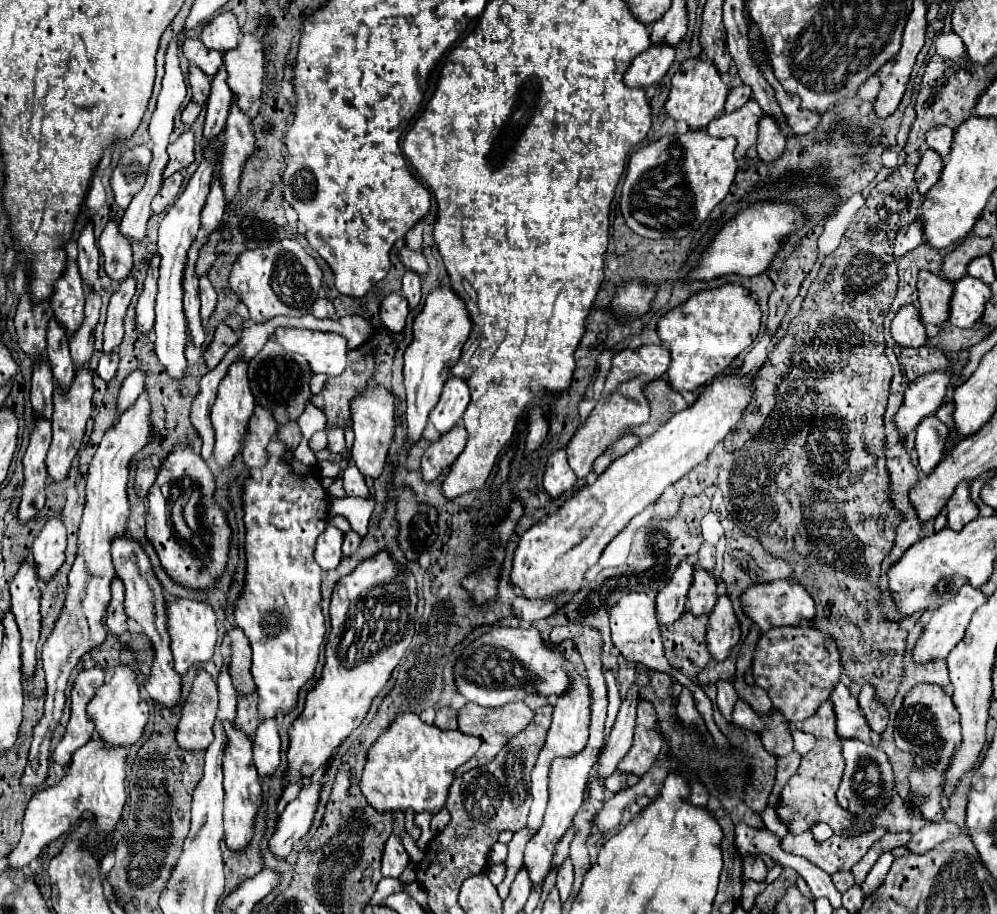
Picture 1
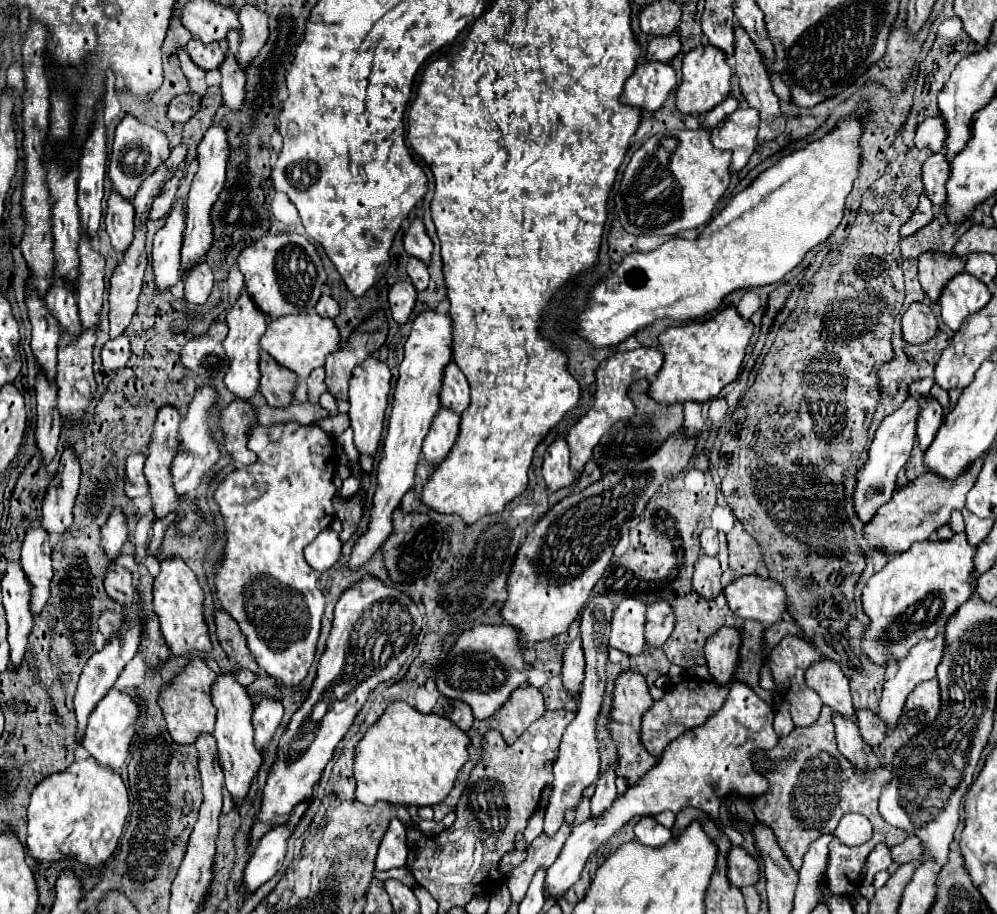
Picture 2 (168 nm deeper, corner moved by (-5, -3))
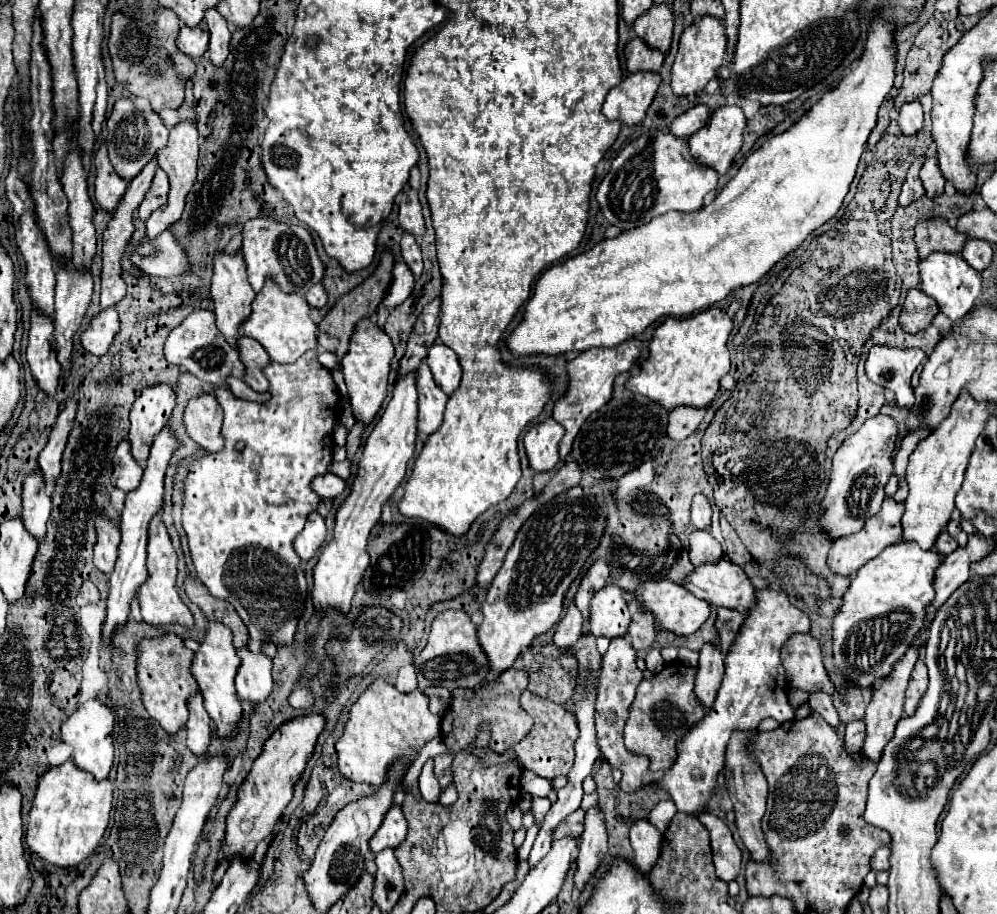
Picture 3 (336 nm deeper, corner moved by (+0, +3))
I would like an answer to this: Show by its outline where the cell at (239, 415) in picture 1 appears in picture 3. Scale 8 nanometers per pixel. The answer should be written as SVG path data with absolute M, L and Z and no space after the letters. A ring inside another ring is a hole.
M236 251L236 253L216 253L214 255L210 295L214 299L214 313L216 313L216 325L218 325L218 329L222 331L222 335L232 345L236 345L236 339L240 337L238 325L242 325L242 321L246 321L246 317L250 315L250 303L256 297L252 285L248 283L246 263L244 263L244 257L242 257L242 251Z

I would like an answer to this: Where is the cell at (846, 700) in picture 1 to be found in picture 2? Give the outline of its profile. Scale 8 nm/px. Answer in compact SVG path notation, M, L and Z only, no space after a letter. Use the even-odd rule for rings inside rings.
M823 659L823 663L815 663L815 667L807 669L807 685L821 697L825 705L829 705L837 715L845 719L853 719L857 709L851 699L849 681L843 675L843 671L829 663L829 659Z

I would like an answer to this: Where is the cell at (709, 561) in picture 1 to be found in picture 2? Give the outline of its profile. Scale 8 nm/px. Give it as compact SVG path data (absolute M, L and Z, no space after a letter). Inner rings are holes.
M705 529L701 533L701 549L705 555L709 557L715 557L717 551L719 551L719 539L717 539L717 531L713 529Z

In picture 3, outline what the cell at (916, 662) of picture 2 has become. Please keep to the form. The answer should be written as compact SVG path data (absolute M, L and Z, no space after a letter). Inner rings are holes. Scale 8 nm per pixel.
M908 649L906 655L902 657L902 661L896 661L894 665L894 673L890 677L886 677L886 681L882 681L874 695L872 695L872 701L870 705L866 707L866 717L864 717L864 723L866 723L866 739L864 739L864 745L860 749L862 757L866 761L878 761L884 747L888 745L888 741L894 737L894 729L896 729L896 723L902 719L904 715L904 691L906 691L906 685L910 681L910 673L914 669L914 663L918 661L920 657L920 649Z

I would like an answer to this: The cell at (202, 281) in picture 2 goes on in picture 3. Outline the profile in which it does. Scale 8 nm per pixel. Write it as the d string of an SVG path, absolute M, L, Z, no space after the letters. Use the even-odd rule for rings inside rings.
M162 231L154 239L146 237L142 243L152 243L152 253L140 255L134 249L130 255L130 263L140 271L158 277L174 277L188 271L186 251L178 245L174 237L170 237L170 231Z

